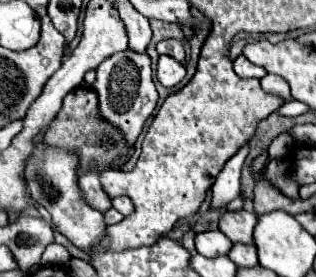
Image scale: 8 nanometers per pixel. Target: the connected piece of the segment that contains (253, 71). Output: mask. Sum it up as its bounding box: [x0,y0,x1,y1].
[233,55,267,79]

